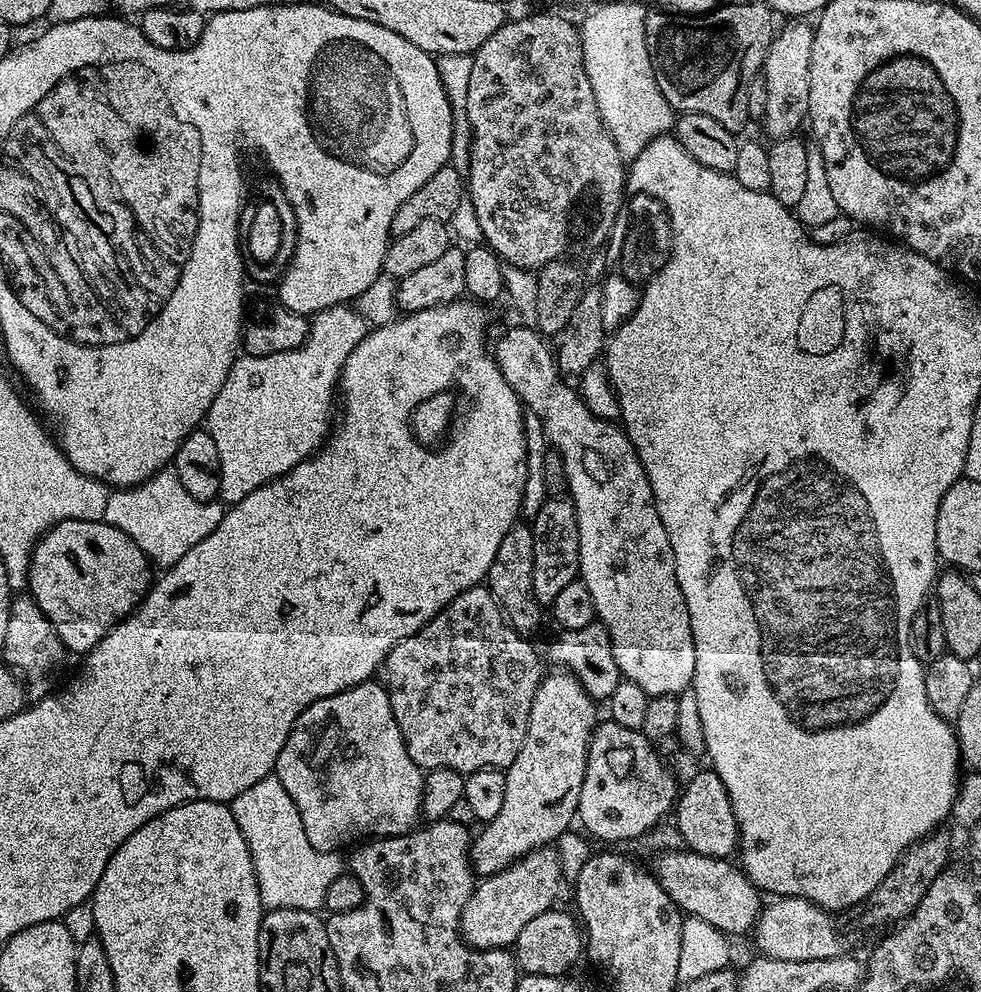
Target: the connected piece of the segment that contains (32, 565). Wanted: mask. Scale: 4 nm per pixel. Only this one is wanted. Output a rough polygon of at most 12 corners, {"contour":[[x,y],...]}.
{"contour":[[101,521],[37,541],[26,588],[87,654],[150,587],[148,557]]}

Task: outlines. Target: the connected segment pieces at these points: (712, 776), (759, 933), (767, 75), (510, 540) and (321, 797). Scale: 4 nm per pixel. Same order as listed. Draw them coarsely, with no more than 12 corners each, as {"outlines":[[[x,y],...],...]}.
{"outlines":[[[711,770],[674,805],[683,847],[719,860],[738,848],[734,810]],[[782,896],[761,907],[756,952],[786,962],[841,955],[831,911]],[[796,18],[764,59],[769,141],[797,135],[810,106],[814,28]],[[517,522],[502,538],[486,587],[516,633],[535,637],[534,538]],[[387,687],[294,722],[274,774],[314,850],[405,836],[425,773]]]}

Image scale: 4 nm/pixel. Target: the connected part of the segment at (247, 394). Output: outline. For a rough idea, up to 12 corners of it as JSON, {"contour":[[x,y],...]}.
{"contour":[[315,313],[282,354],[241,355],[210,406],[225,505],[327,441],[369,325]]}

